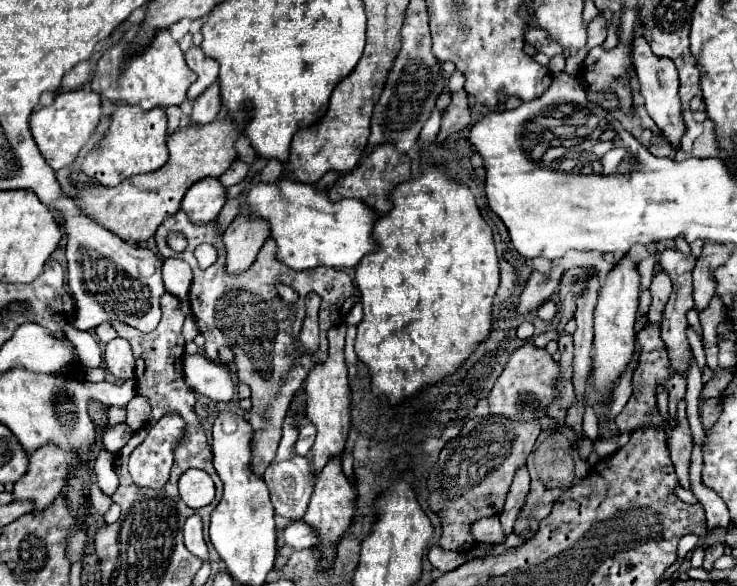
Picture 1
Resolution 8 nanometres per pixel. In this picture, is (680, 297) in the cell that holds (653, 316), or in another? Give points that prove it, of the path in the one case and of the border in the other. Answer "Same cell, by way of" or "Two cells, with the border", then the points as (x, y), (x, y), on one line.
Two cells, with the border (660, 324), (664, 307), (668, 302), (672, 290), (671, 277), (664, 270), (662, 270)

